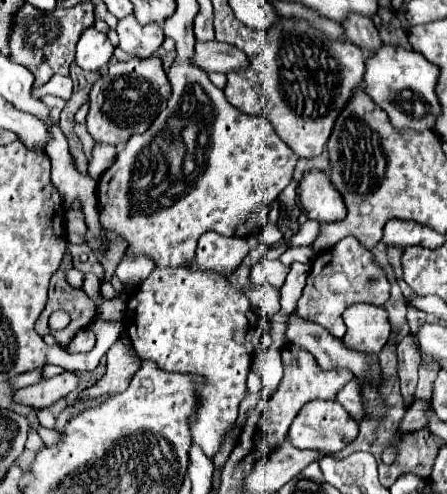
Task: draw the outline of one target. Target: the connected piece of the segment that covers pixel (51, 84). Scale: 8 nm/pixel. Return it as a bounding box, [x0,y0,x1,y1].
[32,74,72,100]

